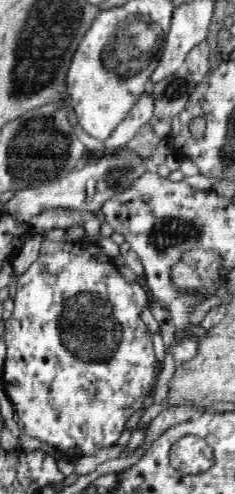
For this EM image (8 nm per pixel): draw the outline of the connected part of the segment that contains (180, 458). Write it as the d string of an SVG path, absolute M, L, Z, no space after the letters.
M183 436L173 442L168 449L170 466L186 475L207 472L213 466L213 451L205 439L195 436Z

